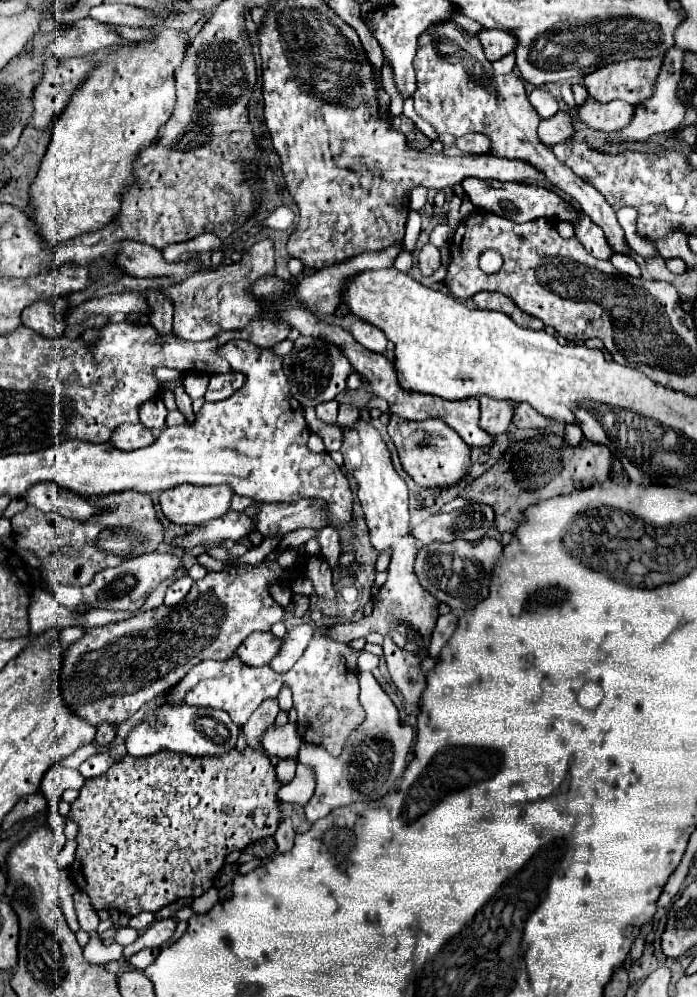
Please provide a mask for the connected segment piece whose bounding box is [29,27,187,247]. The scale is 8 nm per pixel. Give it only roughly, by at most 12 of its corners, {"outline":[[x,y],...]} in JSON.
{"outline":[[187,35],[95,63],[29,187],[41,239],[109,225]]}

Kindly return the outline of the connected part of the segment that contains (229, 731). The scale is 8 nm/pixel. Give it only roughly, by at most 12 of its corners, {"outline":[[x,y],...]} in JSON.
{"outline":[[159,707],[125,739],[133,757],[223,755],[241,727],[225,711]]}

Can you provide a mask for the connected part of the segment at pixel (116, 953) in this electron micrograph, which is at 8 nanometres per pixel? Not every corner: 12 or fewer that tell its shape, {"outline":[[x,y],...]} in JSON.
{"outline":[[97,931],[89,933],[85,959],[103,965],[121,959],[121,945],[103,945]]}

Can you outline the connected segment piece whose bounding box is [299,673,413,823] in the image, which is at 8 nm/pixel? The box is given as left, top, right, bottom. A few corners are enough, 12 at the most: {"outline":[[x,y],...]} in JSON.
{"outline":[[359,673],[365,721],[341,755],[301,745],[315,771],[311,823],[377,801],[407,767],[411,725],[373,673]]}

